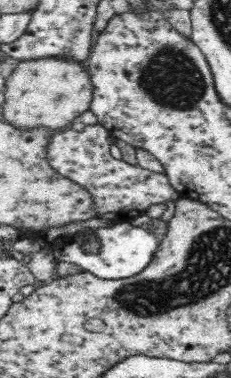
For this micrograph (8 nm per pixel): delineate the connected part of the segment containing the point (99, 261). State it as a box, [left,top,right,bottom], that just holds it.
[53,222,160,280]

